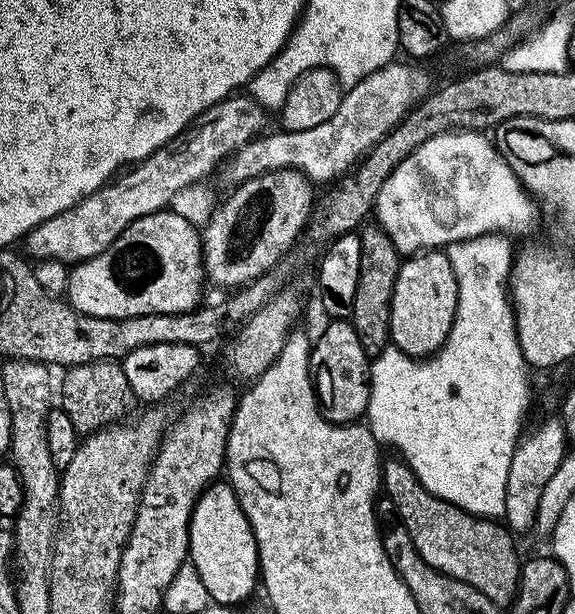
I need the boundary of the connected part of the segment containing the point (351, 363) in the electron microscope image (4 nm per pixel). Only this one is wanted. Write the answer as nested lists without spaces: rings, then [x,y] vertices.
[[[332,319],[329,325],[320,333],[320,338],[315,338],[312,353],[308,357],[308,369],[312,373],[312,387],[316,390],[316,400],[320,406],[324,418],[334,425],[356,423],[368,412],[368,400],[372,390],[370,380],[370,353],[360,343],[360,337],[356,333],[351,320]]]

